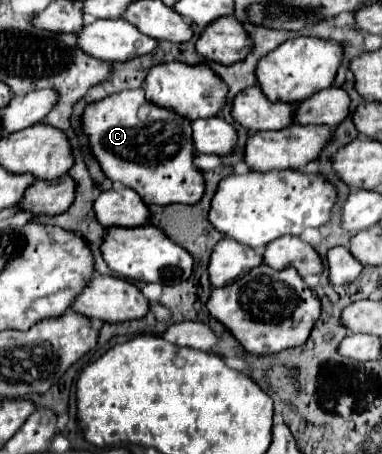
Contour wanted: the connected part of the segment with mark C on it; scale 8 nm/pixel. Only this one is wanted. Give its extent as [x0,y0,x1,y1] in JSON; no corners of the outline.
[83,89,205,205]

